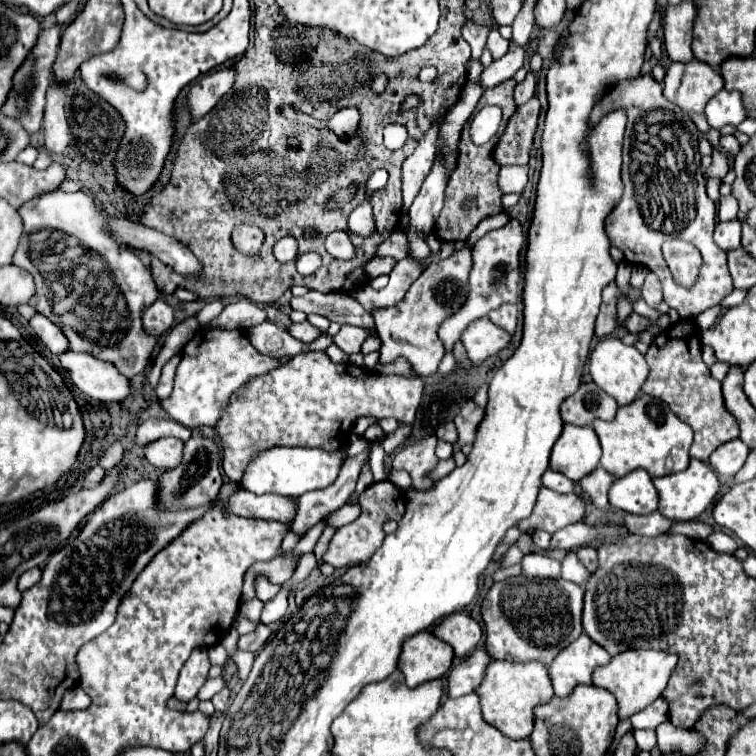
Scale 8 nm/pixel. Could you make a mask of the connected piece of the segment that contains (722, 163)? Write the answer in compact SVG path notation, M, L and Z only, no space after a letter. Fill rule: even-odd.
M713 149L713 163L711 163L711 167L707 169L707 177L719 177L719 179L723 179L725 175L727 175L727 171L729 171L729 161L727 161L727 153L723 153L723 151L719 151L719 149Z

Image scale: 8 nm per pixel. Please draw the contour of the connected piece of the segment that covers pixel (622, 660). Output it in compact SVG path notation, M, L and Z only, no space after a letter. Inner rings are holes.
M633 649L615 655L609 665L599 667L593 675L593 685L613 693L619 703L619 719L629 719L631 715L643 711L663 695L675 671L675 665L677 665L677 655L665 651L653 651L653 649Z

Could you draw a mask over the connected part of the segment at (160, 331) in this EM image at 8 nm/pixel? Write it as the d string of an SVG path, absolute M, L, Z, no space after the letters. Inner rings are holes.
M157 299L149 309L145 309L143 325L151 335L165 335L173 325L173 307L165 299Z

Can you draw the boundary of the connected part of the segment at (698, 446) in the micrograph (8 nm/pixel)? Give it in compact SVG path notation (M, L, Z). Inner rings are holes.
M681 319L669 329L661 331L649 351L645 353L649 363L649 379L645 381L643 393L665 401L671 411L695 431L691 445L691 457L707 461L709 455L729 439L737 439L737 421L723 407L721 383L709 375L709 367L701 359L701 335L695 319Z

